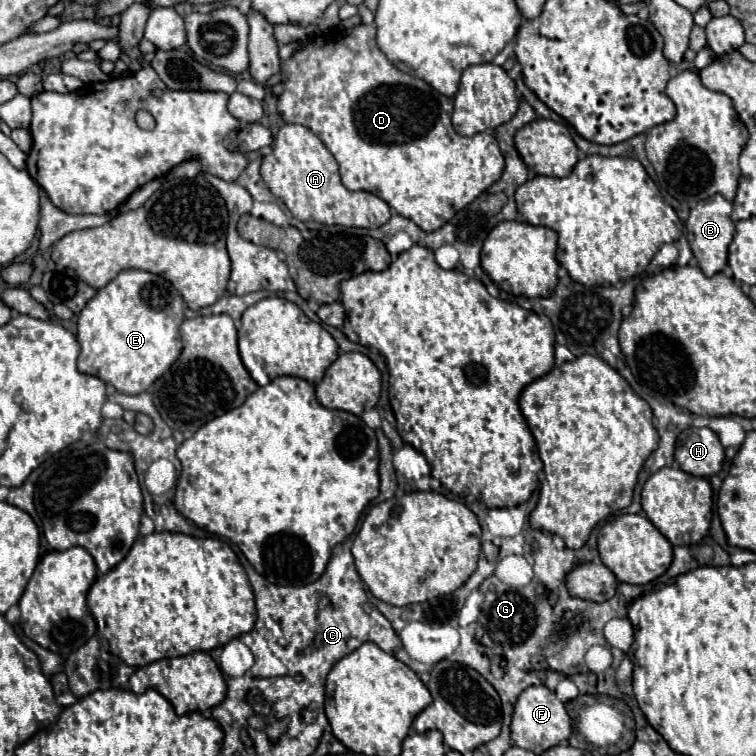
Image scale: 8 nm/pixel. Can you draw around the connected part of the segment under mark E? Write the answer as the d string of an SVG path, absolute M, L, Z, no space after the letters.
M123 270L111 280L105 288L97 290L97 294L87 302L77 322L77 342L81 346L81 354L77 360L77 368L85 374L97 376L103 382L115 386L123 394L141 394L145 392L159 376L171 368L171 364L179 358L183 344L179 326L183 322L183 298L181 294L161 276L145 272L145 270Z

